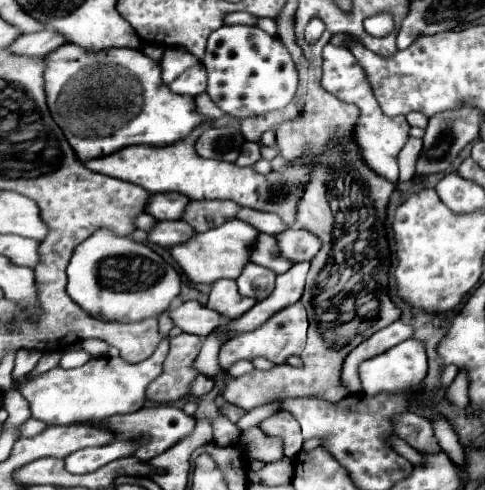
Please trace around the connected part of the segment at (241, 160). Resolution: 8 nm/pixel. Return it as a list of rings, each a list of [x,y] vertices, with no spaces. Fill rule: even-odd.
[[[243,142],[241,154],[237,158],[237,166],[253,166],[261,158],[259,154],[259,142]]]

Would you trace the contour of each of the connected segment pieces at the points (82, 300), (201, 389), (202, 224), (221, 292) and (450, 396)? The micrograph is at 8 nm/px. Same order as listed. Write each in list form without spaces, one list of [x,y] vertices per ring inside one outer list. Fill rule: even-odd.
[[[97,230],[81,246],[77,246],[67,268],[67,276],[69,276],[67,294],[87,314],[93,314],[95,318],[119,320],[119,322],[137,322],[149,316],[163,314],[173,302],[173,298],[179,296],[179,288],[181,288],[179,272],[169,262],[165,262],[159,254],[155,254],[147,244],[139,244],[133,242],[131,238],[115,236],[111,230]]]
[[[199,376],[199,378],[195,378],[193,384],[191,384],[191,396],[193,396],[193,398],[203,396],[203,394],[207,394],[207,392],[211,392],[211,390],[213,390],[213,380],[207,378],[207,376]]]
[[[191,200],[181,220],[189,222],[197,232],[207,232],[235,218],[237,210],[239,206],[231,200]]]
[[[219,280],[213,284],[209,294],[211,310],[217,310],[221,316],[235,320],[241,314],[245,314],[249,308],[255,306],[255,298],[245,298],[239,294],[235,280]]]
[[[459,372],[459,376],[453,380],[453,384],[447,388],[445,398],[449,404],[457,406],[457,408],[465,408],[469,404],[467,398],[467,380],[465,380],[465,372]]]

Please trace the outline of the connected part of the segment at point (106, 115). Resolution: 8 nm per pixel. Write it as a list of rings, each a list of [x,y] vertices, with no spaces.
[[[65,44],[53,50],[53,54],[47,54],[43,60],[45,60],[43,78],[49,110],[57,126],[61,126],[67,142],[83,162],[113,154],[131,144],[167,146],[189,136],[197,126],[207,122],[207,118],[197,112],[195,98],[171,92],[171,88],[161,80],[159,62],[155,62],[141,50],[111,48],[97,54],[89,54],[79,46]]]

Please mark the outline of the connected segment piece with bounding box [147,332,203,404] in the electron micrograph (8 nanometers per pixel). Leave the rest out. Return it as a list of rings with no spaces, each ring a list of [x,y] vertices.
[[[179,334],[169,338],[171,348],[163,362],[163,374],[147,388],[147,400],[169,404],[179,398],[189,398],[189,384],[199,374],[191,368],[193,358],[199,354],[203,340],[195,334]]]

